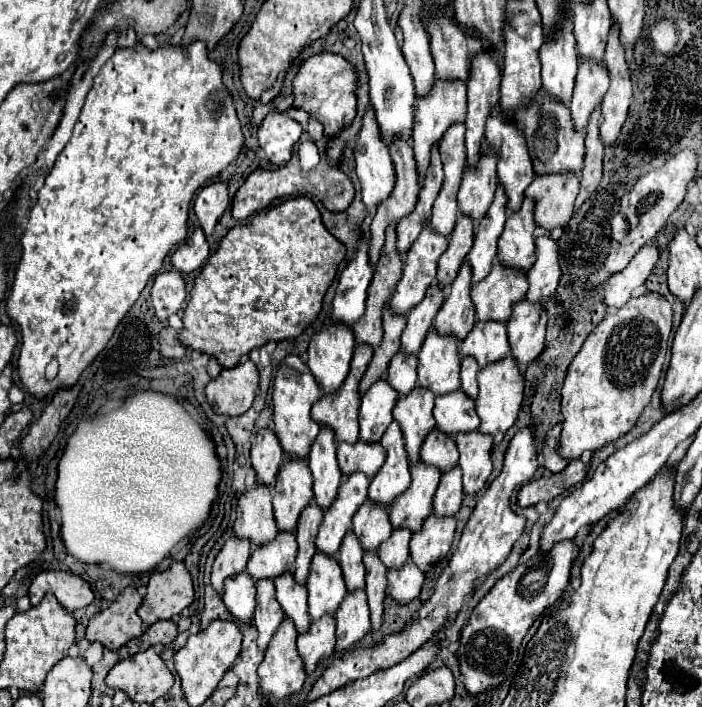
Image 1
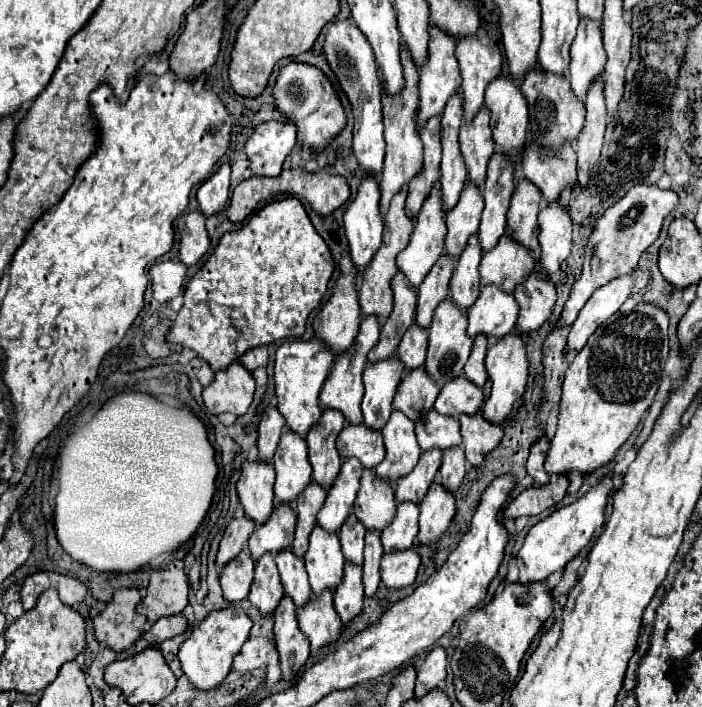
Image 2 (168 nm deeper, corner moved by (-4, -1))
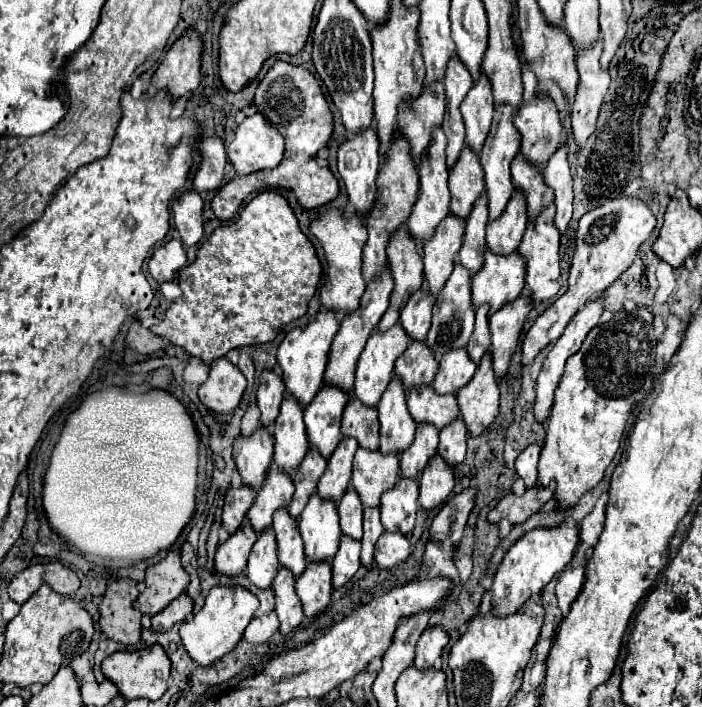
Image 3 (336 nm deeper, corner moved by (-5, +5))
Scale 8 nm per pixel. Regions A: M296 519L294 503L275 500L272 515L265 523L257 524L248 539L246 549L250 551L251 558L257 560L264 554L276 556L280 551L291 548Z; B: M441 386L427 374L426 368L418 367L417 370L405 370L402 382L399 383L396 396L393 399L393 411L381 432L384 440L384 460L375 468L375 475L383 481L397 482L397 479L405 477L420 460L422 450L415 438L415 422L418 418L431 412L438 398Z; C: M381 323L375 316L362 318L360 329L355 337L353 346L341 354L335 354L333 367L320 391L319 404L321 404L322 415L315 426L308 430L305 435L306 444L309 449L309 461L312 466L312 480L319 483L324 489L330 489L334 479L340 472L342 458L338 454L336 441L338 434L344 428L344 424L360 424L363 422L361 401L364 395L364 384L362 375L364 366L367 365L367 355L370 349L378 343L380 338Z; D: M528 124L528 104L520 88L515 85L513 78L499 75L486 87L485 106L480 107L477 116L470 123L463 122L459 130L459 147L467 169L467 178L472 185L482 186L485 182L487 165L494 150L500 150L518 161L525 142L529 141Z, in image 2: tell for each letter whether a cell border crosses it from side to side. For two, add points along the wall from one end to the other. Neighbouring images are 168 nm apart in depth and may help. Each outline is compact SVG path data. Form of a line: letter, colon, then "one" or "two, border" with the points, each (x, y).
A: one
B: two, border (393, 410), (400, 410), (415, 421)
C: two, border (323, 410), (325, 408), (338, 410), (346, 422)
D: two, border (485, 105), (490, 112), (489, 124), (495, 149)

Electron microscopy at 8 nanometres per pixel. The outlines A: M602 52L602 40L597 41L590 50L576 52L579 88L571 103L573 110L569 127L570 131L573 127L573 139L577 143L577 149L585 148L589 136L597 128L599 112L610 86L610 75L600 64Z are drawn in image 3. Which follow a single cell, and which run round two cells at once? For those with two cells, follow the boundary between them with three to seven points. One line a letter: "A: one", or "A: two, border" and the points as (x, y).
A: one

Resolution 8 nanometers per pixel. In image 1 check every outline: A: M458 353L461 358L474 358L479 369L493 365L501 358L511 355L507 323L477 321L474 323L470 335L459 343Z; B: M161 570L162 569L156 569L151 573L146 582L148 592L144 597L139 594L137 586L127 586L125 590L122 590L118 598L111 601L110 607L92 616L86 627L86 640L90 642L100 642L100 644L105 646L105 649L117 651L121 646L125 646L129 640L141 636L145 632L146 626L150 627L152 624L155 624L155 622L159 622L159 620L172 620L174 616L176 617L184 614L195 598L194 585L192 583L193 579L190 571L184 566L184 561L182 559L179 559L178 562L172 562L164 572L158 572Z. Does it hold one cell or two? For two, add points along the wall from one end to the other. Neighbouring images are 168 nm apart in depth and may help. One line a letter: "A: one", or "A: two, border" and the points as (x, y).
A: one
B: two, border (143, 597), (136, 611), (137, 615), (146, 625)

